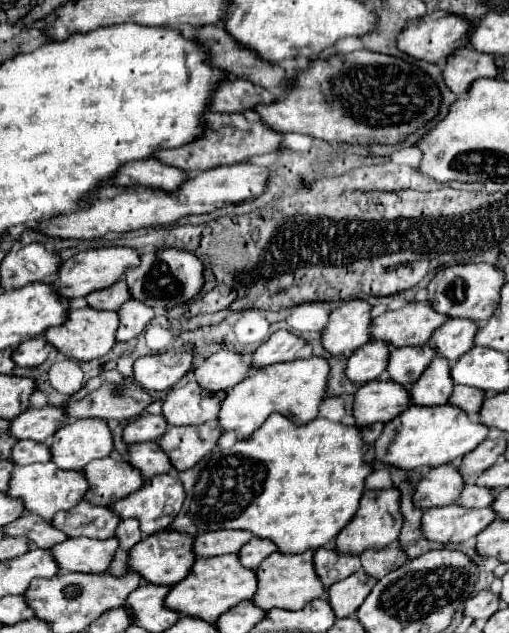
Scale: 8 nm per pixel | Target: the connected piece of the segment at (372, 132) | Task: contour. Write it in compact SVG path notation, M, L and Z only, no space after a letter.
M355 51L317 59L297 75L297 89L287 99L259 105L255 111L279 133L303 133L327 143L395 145L407 135L425 129L441 105L441 91L431 75L401 57L375 51Z

